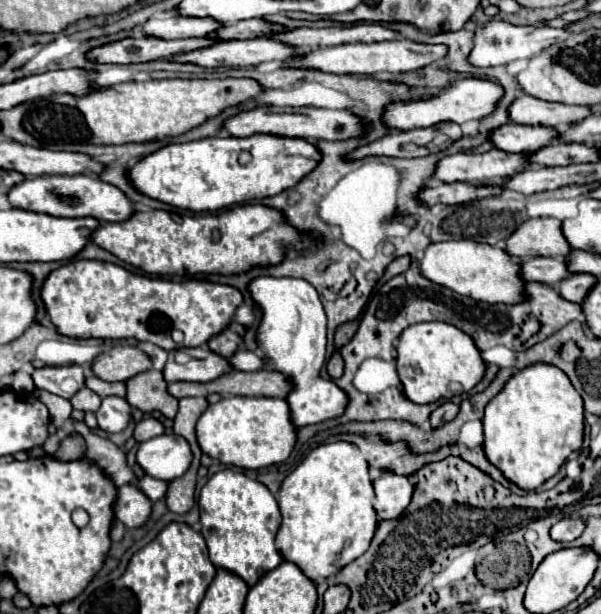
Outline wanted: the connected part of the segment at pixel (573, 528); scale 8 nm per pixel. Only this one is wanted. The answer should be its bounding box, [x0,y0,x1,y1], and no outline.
[551,518,585,542]

